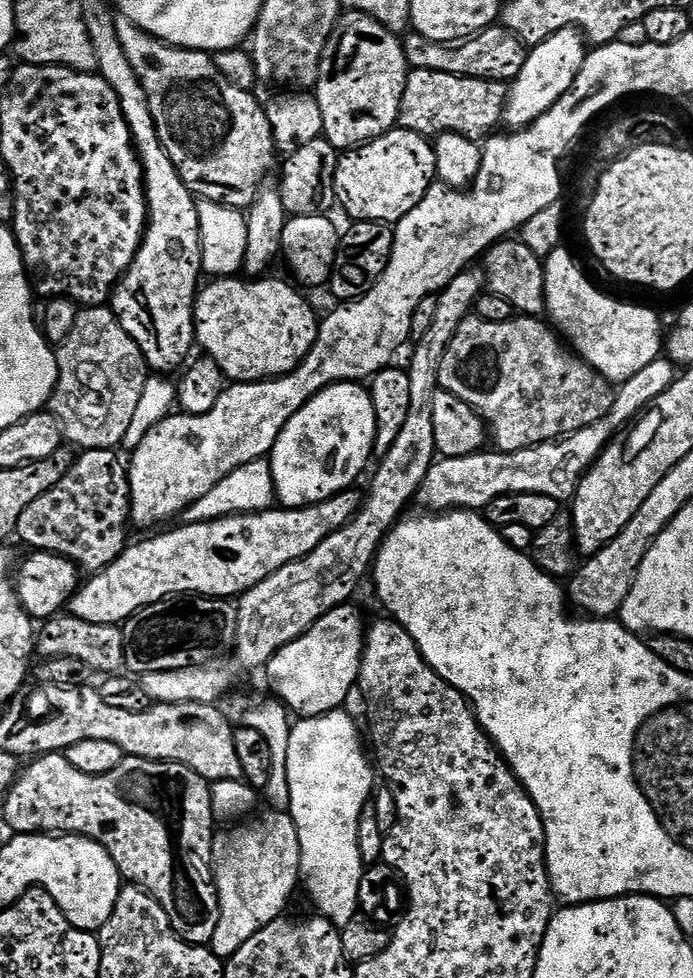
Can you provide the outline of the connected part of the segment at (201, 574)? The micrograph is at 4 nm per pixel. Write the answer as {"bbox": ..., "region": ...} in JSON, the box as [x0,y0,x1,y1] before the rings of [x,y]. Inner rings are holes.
{"bbox":[67,490,361,626],"region":[[[349,490],[339,492],[337,496],[331,496],[317,504],[307,504],[304,508],[273,506],[267,512],[241,512],[238,516],[223,516],[217,520],[169,527],[164,530],[169,532],[164,532],[161,536],[152,536],[141,544],[129,543],[124,553],[109,568],[89,575],[77,588],[76,595],[68,601],[67,611],[74,618],[82,618],[82,622],[120,626],[147,604],[167,600],[177,594],[239,597],[258,586],[258,582],[270,578],[270,574],[282,570],[282,566],[306,558],[306,554],[310,554],[326,538],[330,538],[330,534],[350,523],[359,512],[361,503],[361,493]]]}

